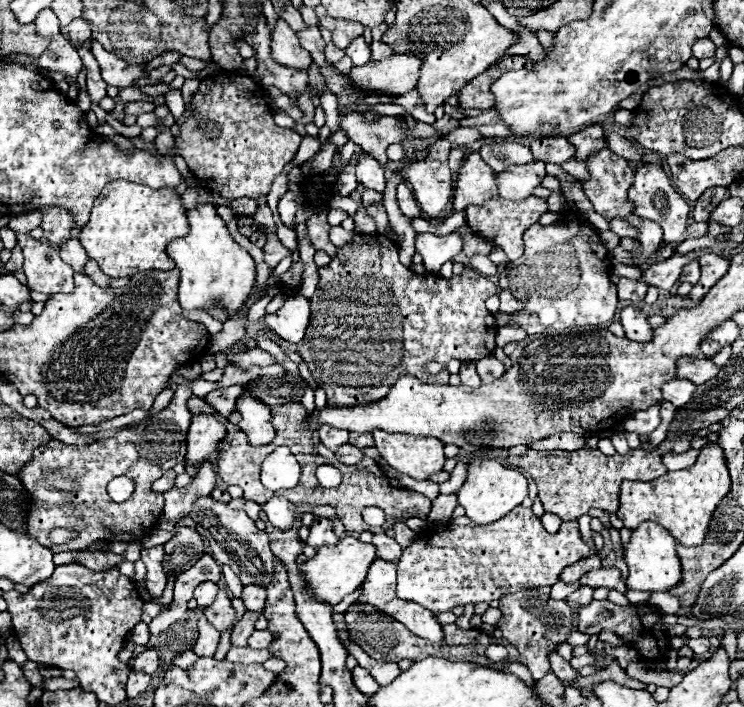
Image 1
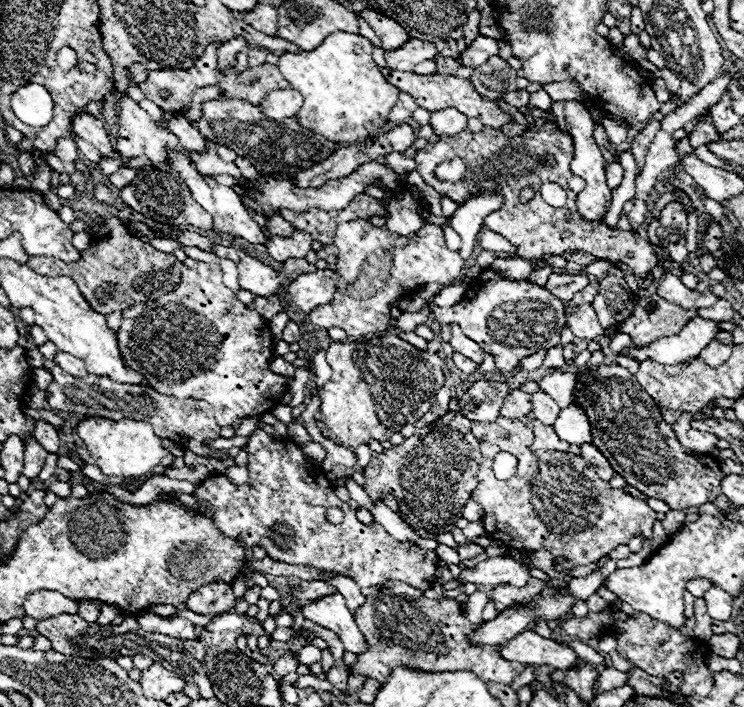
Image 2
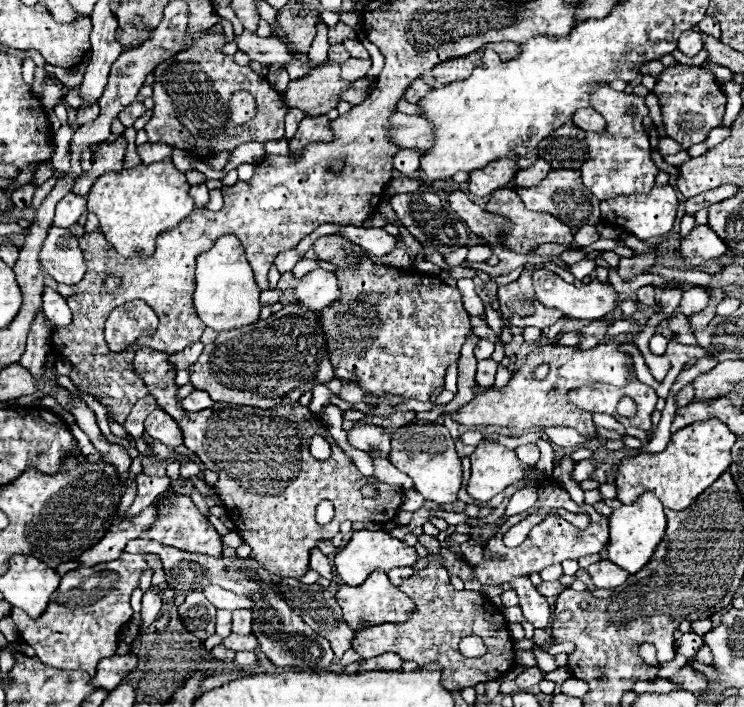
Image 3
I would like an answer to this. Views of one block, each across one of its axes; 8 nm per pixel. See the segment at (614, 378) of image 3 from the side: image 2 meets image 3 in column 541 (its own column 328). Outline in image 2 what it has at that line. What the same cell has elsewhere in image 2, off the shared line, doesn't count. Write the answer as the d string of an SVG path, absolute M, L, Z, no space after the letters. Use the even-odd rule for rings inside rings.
M396 334L364 342L334 342L326 348L326 362L332 368L332 378L320 390L320 420L330 428L338 442L350 450L356 450L360 444L368 444L370 440L384 442L404 424L414 424L424 412L428 412L428 408L434 404L436 392L444 386L442 368L446 362L438 354L428 354L414 348Z

